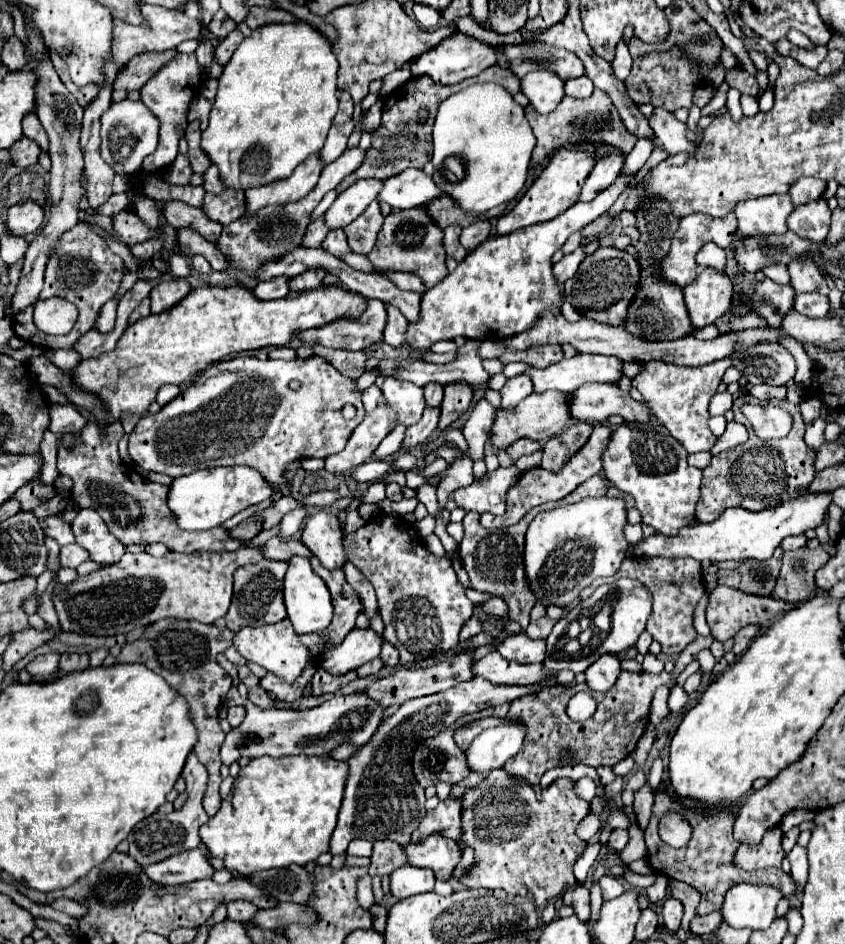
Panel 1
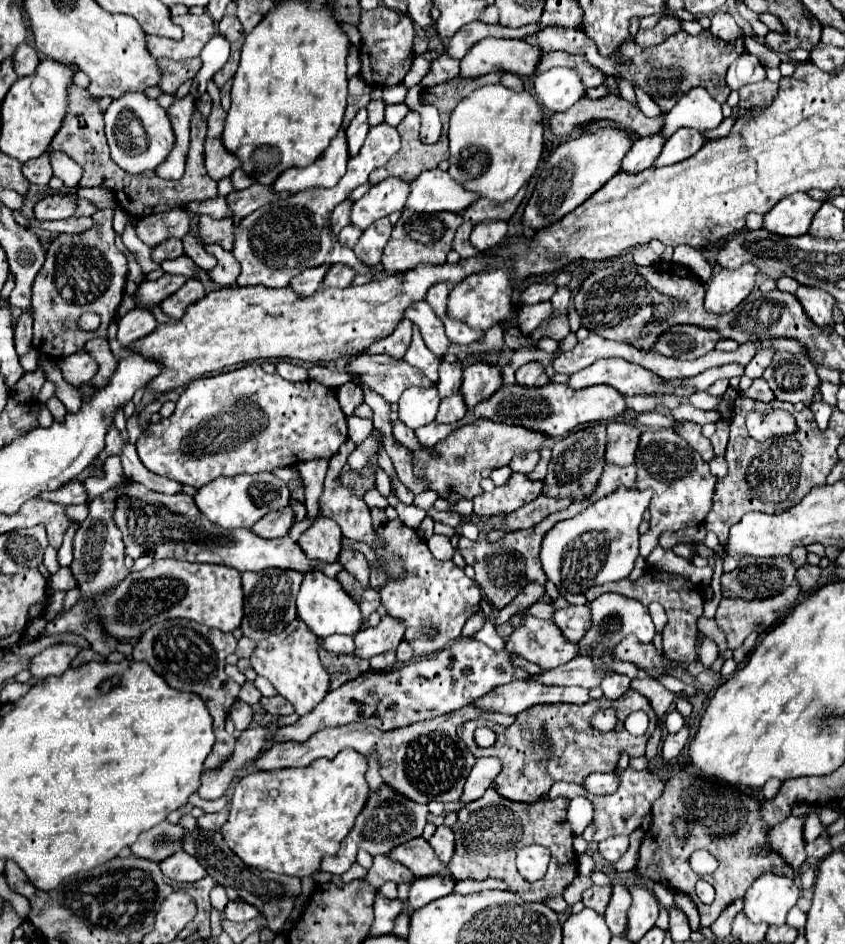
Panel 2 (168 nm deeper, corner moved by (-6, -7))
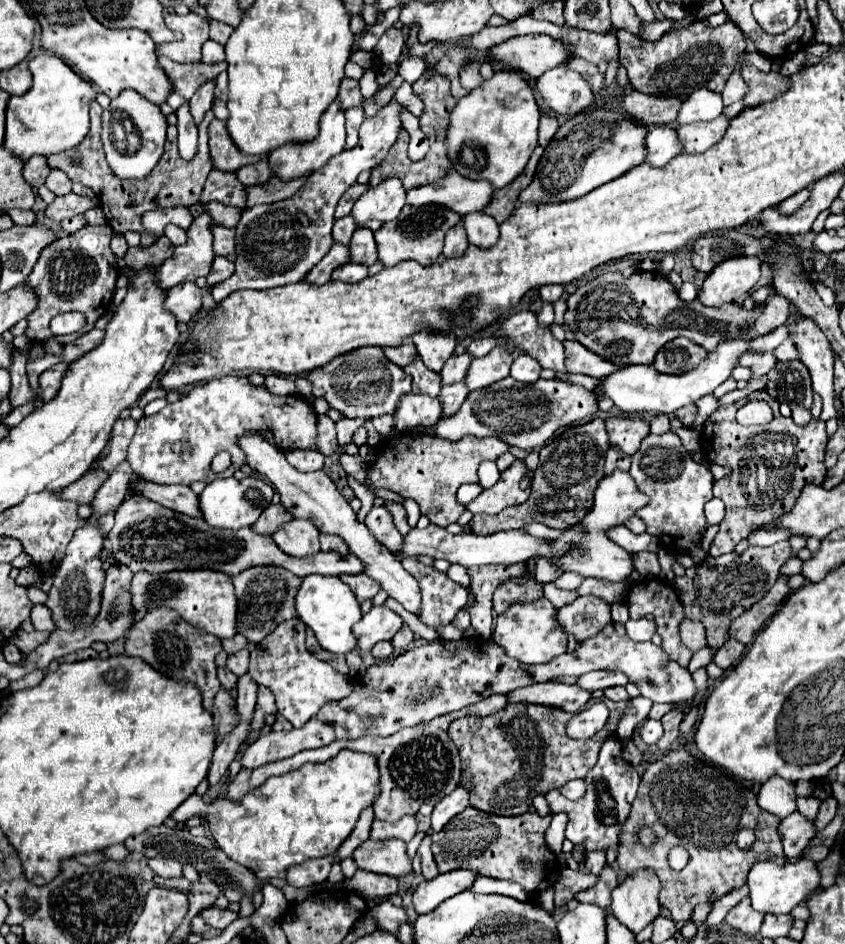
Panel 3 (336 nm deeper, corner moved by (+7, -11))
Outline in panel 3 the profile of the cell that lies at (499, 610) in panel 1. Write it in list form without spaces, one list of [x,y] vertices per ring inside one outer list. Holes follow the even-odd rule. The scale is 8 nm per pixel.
[[[545,583],[545,599],[549,599],[557,609],[561,609],[563,605],[575,601],[577,597],[579,597],[577,591],[565,591],[565,589],[555,587],[553,583]]]

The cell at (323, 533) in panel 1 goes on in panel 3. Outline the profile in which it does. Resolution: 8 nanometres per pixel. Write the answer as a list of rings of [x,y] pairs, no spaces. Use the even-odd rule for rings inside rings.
[[[291,519],[273,533],[273,541],[291,557],[309,557],[319,551],[319,531],[307,519]]]

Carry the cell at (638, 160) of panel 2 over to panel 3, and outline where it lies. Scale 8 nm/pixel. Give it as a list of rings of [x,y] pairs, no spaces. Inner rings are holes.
[[[673,125],[649,127],[645,145],[647,145],[645,161],[655,167],[663,167],[675,155],[681,153],[681,141],[677,141],[677,127]]]

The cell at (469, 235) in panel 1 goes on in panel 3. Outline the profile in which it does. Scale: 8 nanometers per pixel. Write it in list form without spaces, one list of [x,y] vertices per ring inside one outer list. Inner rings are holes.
[[[481,211],[469,213],[463,219],[463,225],[467,229],[467,237],[471,245],[477,247],[491,247],[499,239],[499,225],[491,215],[485,215]]]

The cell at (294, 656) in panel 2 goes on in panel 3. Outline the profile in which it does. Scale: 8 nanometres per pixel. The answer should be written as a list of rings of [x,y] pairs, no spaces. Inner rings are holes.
[[[301,619],[283,621],[277,631],[267,635],[251,653],[249,675],[267,689],[273,691],[277,699],[279,713],[293,725],[303,727],[325,703],[343,699],[353,691],[353,679],[341,675],[329,663],[317,659],[305,647],[305,623]]]

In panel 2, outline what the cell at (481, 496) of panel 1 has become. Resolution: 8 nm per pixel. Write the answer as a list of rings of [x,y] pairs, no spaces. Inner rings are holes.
[[[512,473],[502,487],[496,487],[492,493],[482,493],[472,499],[474,513],[478,517],[506,515],[536,499],[540,491],[542,491],[542,481],[530,481],[522,473]]]

